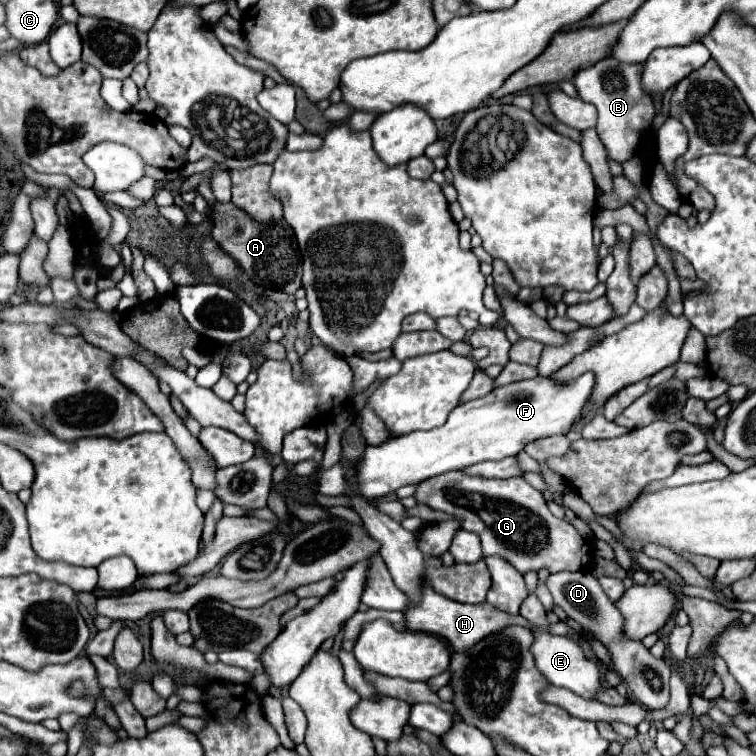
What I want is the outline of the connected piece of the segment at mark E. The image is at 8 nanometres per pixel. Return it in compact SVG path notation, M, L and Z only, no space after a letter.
M529 596L523 606L521 606L521 616L529 622L531 632L533 632L533 644L531 644L531 654L535 658L535 664L539 672L549 680L553 686L567 688L575 694L581 694L583 698L593 698L595 692L601 688L601 672L593 660L589 660L581 648L581 644L575 638L567 636L555 636L547 630L549 620L543 604L537 600L537 596Z

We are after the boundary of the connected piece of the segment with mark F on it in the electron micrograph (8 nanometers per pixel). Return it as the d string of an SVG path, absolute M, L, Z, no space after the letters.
M585 372L573 382L557 382L543 376L513 382L491 390L485 398L457 406L439 428L417 430L413 434L389 438L379 446L367 446L355 472L361 494L369 500L383 498L401 486L419 484L425 478L449 470L463 470L477 462L515 456L533 440L567 434L581 420L583 408L591 400L593 386L593 372Z

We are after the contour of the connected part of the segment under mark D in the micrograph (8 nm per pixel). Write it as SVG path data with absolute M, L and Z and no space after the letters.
M559 572L551 574L547 580L547 588L553 594L557 606L561 606L569 618L587 628L611 654L613 670L623 678L631 696L649 710L661 710L669 702L669 678L671 670L663 658L651 656L649 648L643 646L641 640L629 640L623 636L625 618L617 610L617 606L609 600L609 596L601 590L597 578L591 572Z

